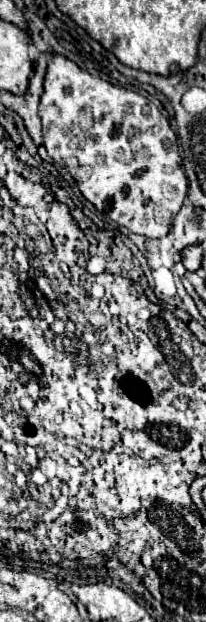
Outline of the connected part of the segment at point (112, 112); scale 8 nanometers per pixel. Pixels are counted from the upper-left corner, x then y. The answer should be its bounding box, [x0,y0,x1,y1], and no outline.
[40,54,188,238]

